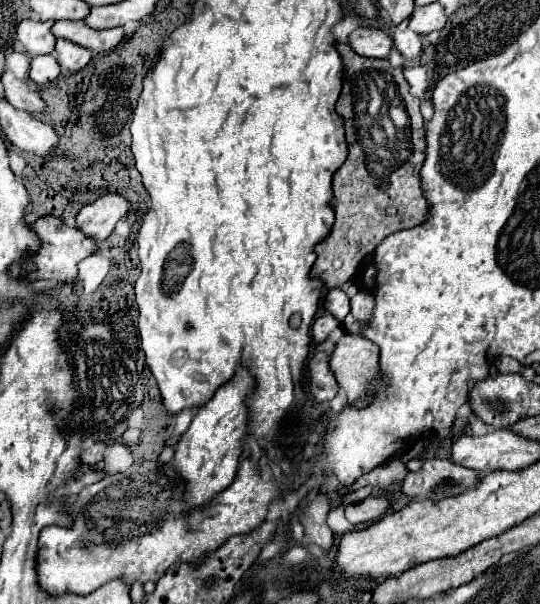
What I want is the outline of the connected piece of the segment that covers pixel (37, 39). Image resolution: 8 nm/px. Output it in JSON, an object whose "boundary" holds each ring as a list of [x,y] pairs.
{"boundary":[[[24,19],[20,21],[16,29],[16,39],[24,45],[24,51],[30,57],[36,55],[48,55],[54,51],[56,37],[50,33],[54,21],[36,21],[36,19]]]}

